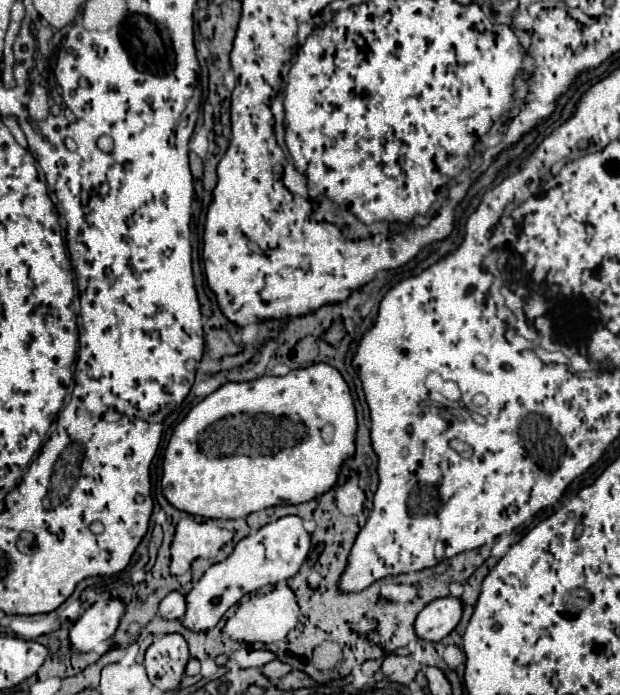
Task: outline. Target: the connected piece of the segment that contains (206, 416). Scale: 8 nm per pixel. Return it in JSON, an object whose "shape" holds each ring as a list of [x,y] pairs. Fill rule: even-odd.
{"shape":[[[329,364],[299,368],[281,378],[261,376],[251,382],[227,382],[193,406],[175,426],[163,456],[163,496],[181,512],[219,520],[247,518],[251,512],[277,504],[309,502],[337,482],[343,460],[355,452],[355,430],[357,420],[349,386]]]}

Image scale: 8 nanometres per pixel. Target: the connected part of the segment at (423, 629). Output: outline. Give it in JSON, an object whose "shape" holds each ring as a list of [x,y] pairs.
{"shape":[[[445,596],[433,600],[419,612],[415,620],[415,632],[419,638],[429,642],[439,642],[459,624],[463,616],[463,600],[455,596]]]}

